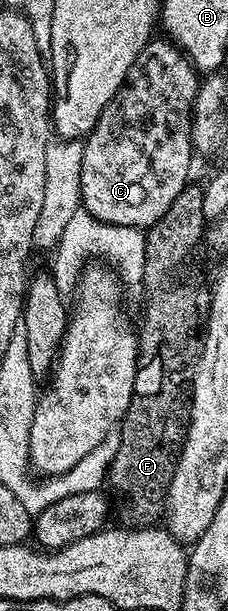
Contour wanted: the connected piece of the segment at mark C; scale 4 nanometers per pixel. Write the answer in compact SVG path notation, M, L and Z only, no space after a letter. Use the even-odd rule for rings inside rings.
M151 39L143 47L143 51L135 55L135 63L131 63L131 71L127 71L119 91L111 99L111 103L107 103L95 127L83 141L82 206L92 217L103 223L135 227L142 231L163 219L163 215L167 215L167 207L175 203L175 195L179 195L179 191L190 184L189 168L193 165L193 157L195 158L191 122L199 73L172 41L157 40Z

